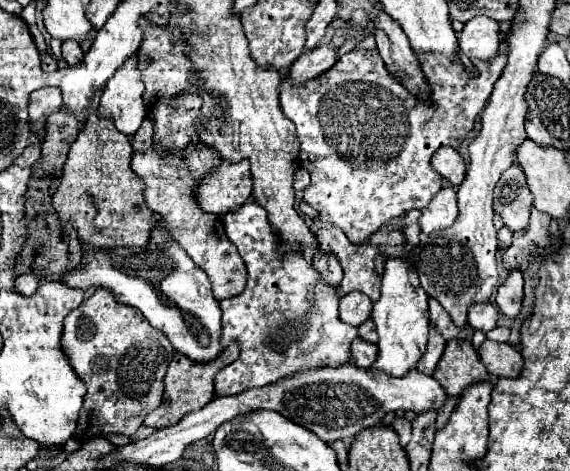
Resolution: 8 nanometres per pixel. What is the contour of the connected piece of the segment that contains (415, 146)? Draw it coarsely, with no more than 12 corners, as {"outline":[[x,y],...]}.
{"outline":[[377,50],[279,84],[315,226],[363,244],[441,188],[505,52],[471,78],[417,54],[429,100]]}

